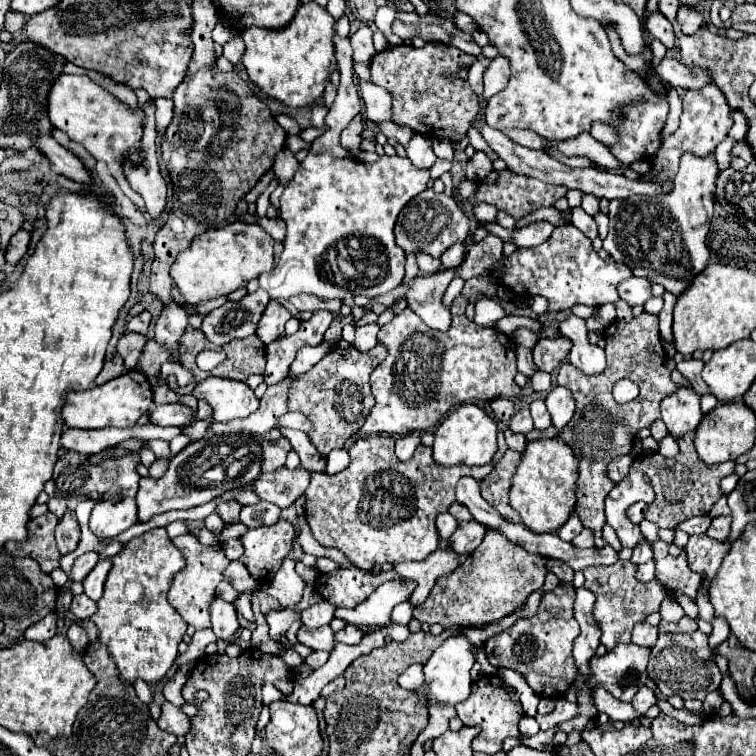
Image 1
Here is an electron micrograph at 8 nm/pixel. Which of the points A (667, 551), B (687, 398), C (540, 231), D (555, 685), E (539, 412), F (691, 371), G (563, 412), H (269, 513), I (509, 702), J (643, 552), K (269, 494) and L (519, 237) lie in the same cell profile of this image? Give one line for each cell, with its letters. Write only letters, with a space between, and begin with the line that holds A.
A
B
C L
D
E
F
G
H
I
J
K

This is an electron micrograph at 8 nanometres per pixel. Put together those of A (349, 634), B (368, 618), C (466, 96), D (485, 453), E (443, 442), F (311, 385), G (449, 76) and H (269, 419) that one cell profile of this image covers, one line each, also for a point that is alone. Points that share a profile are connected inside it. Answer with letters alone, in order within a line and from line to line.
A
B
C G
D E
F
H

